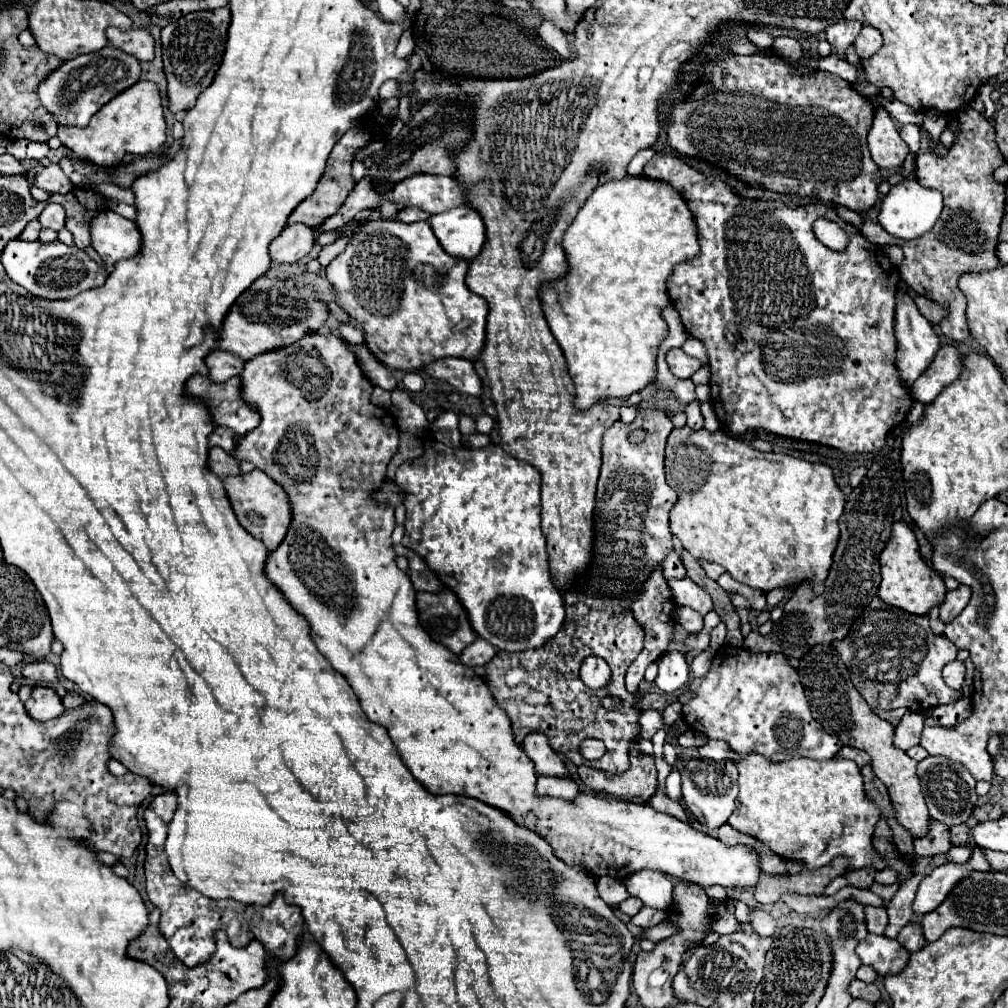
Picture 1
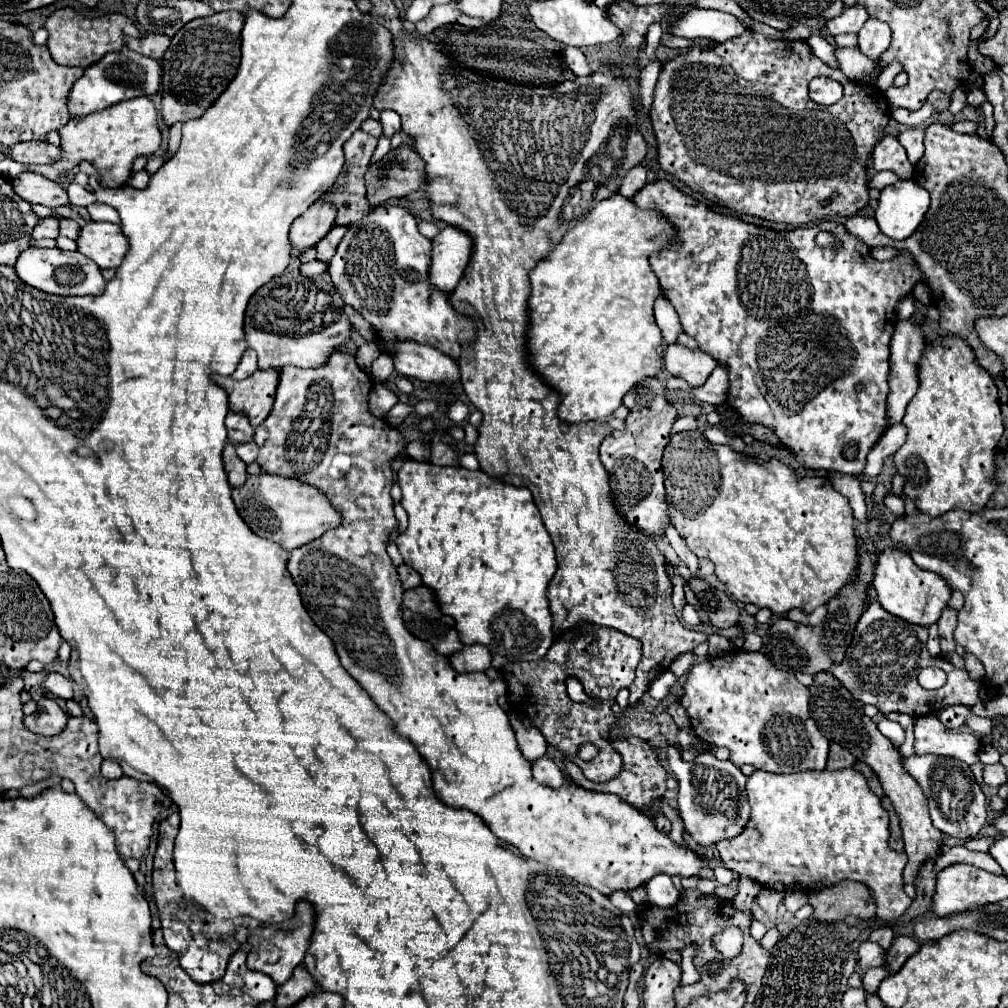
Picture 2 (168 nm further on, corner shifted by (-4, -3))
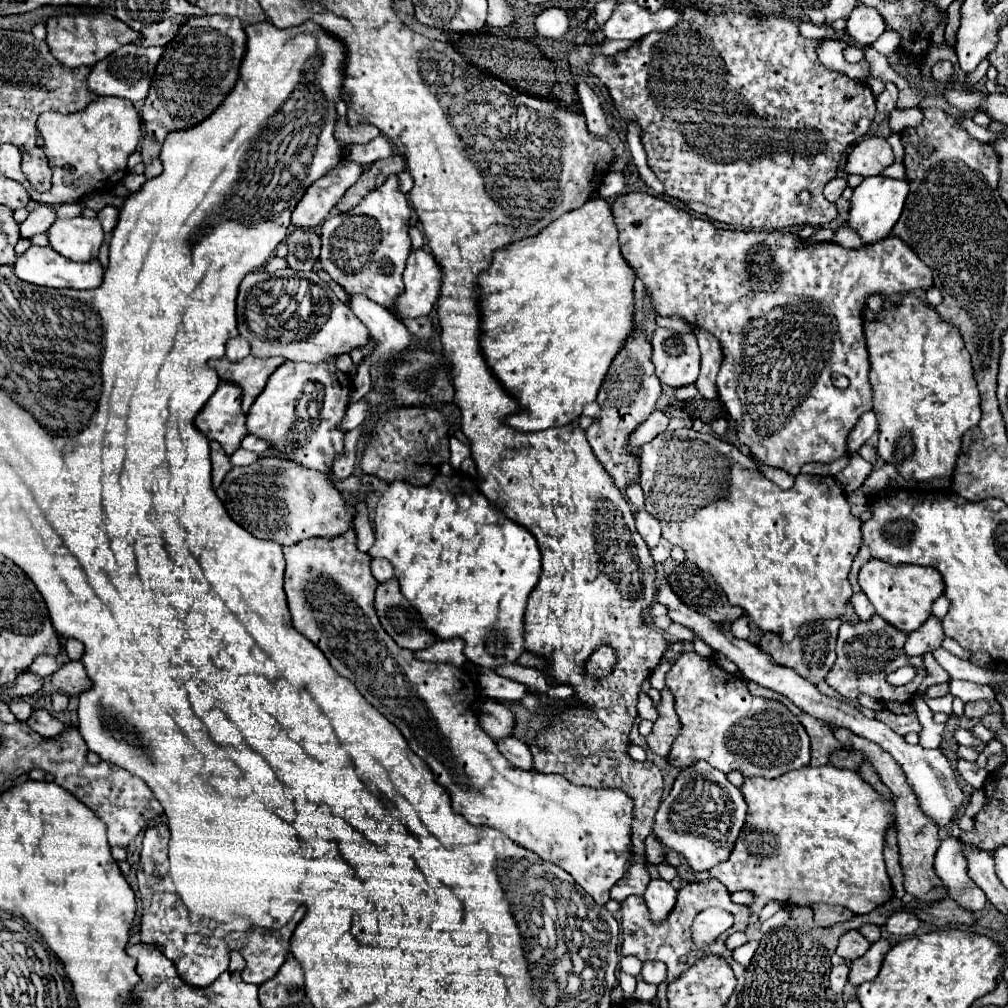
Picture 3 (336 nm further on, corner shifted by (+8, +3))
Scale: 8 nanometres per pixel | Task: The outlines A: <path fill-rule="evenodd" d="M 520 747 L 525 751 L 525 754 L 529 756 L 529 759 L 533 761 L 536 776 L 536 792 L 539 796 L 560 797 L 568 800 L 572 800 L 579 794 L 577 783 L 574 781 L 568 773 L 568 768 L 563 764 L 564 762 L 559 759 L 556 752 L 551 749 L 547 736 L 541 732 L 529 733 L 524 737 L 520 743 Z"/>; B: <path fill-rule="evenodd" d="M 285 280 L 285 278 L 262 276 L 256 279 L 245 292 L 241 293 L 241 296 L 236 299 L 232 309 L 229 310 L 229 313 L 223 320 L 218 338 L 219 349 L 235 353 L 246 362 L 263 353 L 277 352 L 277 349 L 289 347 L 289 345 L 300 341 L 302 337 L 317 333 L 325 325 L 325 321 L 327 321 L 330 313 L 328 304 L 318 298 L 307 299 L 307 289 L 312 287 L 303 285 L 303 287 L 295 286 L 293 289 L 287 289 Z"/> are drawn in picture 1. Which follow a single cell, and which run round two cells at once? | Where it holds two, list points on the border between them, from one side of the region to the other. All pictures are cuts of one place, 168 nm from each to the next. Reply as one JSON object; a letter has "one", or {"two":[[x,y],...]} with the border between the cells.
{"A":{"two":[[537,775],[553,775],[569,775]]},"B":"one"}

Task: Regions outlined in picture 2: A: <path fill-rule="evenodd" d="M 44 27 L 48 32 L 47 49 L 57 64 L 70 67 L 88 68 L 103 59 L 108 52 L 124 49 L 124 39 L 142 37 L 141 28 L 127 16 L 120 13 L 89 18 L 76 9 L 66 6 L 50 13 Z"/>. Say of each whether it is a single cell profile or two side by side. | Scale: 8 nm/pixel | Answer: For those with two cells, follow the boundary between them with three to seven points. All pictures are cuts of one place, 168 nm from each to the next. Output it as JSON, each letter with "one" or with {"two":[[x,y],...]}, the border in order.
{"A":"one"}

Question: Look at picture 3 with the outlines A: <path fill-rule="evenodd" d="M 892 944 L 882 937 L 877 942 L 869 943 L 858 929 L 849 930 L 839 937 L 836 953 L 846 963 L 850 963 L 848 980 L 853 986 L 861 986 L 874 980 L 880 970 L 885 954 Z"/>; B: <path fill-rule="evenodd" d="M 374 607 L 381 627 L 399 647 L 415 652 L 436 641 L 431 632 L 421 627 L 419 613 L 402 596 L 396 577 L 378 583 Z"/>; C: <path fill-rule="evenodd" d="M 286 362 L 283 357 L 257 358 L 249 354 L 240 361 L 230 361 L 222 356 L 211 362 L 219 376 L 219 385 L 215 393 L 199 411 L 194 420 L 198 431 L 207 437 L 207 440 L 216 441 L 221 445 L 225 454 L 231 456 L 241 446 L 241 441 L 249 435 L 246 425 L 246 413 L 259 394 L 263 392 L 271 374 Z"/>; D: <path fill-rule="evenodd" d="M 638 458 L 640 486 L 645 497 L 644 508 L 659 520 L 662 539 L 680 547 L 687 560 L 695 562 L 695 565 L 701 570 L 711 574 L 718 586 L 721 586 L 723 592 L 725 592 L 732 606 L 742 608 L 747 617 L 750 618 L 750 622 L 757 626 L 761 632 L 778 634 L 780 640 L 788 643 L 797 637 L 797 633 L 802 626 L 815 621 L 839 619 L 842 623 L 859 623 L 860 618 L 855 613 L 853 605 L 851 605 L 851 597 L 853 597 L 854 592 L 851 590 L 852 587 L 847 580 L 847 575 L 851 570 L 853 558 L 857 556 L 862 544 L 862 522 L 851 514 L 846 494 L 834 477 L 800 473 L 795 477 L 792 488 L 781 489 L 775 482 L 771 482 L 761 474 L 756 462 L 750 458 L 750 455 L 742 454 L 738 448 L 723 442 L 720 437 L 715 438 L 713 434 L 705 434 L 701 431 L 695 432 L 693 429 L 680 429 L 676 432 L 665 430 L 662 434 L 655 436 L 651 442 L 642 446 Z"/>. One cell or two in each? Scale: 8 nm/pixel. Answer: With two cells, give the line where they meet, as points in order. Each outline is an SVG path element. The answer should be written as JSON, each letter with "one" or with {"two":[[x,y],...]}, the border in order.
{"A":{"two":[[871,943],[862,955],[849,962]]},"B":"one","C":{"two":[[220,381],[230,380],[240,387],[241,408],[246,412]]},"D":"one"}

